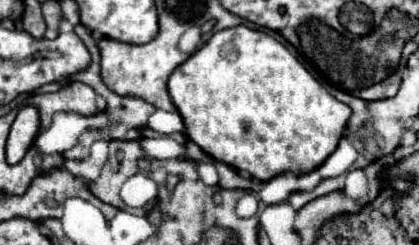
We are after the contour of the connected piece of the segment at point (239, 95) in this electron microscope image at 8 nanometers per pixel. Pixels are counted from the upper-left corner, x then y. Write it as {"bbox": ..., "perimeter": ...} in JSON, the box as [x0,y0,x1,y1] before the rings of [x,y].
{"bbox":[168,25,352,181],"perimeter":[[[246,25],[216,31],[196,53],[172,71],[168,93],[182,115],[188,139],[216,161],[244,169],[260,181],[270,181],[286,171],[300,175],[320,167],[336,149],[352,113],[350,107],[332,97],[282,43]]]}

